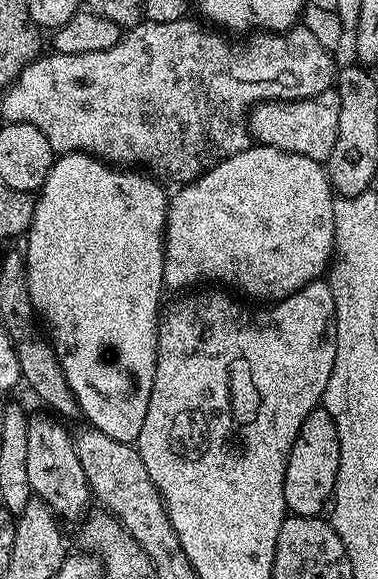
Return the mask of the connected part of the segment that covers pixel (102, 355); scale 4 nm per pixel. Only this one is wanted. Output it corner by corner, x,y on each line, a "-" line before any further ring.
64,153
53,162
50,173
46,177
43,187
38,192
36,208
32,214
32,224
28,226
26,240
26,282
28,296
32,302
35,314
48,322
52,330
50,342
56,348
56,355
60,358
62,373
66,373
66,381
80,406
80,415
91,426
97,427
106,437
114,437
114,441
135,444
142,433
142,421
146,421
146,405
150,401
150,389
154,385
154,369
156,368
156,324
160,321
162,302
160,291
164,286
164,222
168,216
169,196
164,195
151,174
140,169
125,169
119,165
109,165
95,155
83,153

